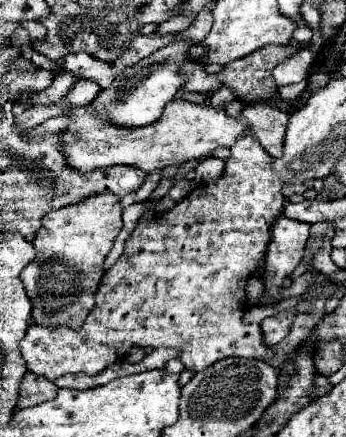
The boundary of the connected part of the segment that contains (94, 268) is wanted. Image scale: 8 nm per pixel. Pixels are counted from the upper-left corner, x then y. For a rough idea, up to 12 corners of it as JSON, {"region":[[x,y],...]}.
{"region":[[101,194],[49,212],[21,272],[33,322],[87,318],[123,228]]}

